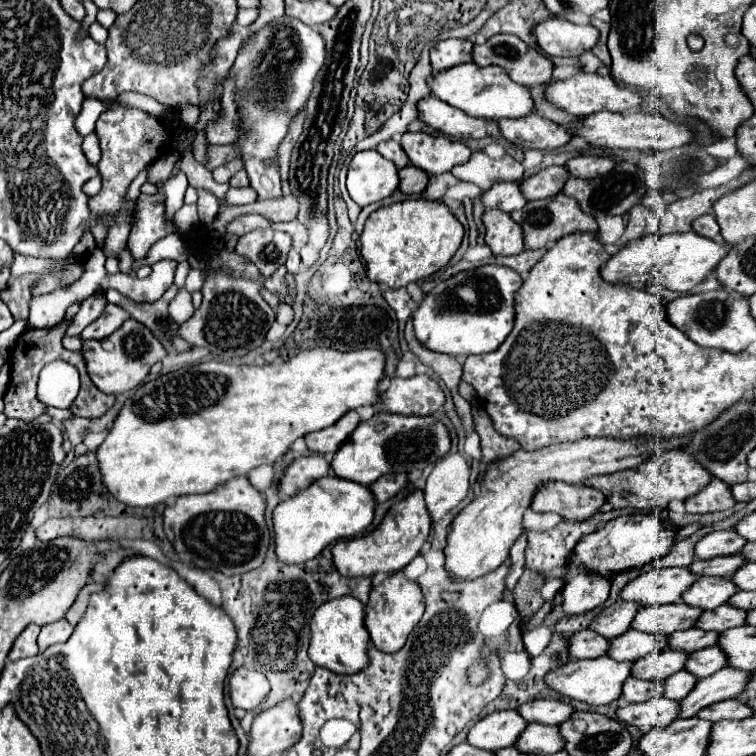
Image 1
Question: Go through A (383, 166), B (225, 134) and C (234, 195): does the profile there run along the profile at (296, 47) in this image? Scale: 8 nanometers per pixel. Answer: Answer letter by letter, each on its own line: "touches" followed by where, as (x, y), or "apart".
A: apart
B: touches (233, 87)
C: touches (254, 190)

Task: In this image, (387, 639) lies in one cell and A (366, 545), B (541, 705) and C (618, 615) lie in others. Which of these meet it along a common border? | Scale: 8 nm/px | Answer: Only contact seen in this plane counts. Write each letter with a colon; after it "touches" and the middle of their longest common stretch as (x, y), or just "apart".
A: touches (393, 572)
B: apart
C: apart

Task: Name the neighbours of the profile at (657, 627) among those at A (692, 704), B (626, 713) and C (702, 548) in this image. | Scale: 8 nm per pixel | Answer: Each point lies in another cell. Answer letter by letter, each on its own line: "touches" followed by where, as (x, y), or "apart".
A: apart
B: apart
C: apart

